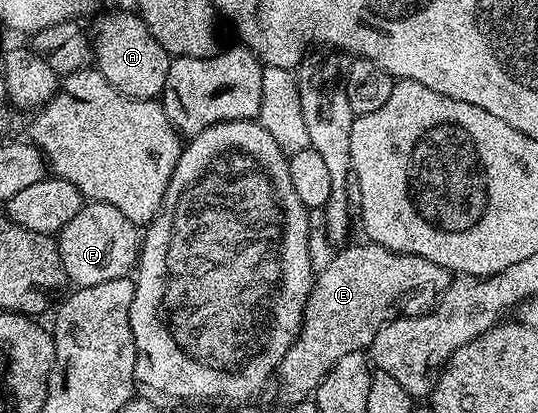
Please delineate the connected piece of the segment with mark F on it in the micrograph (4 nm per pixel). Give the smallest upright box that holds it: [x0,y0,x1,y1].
[57,202,141,288]

